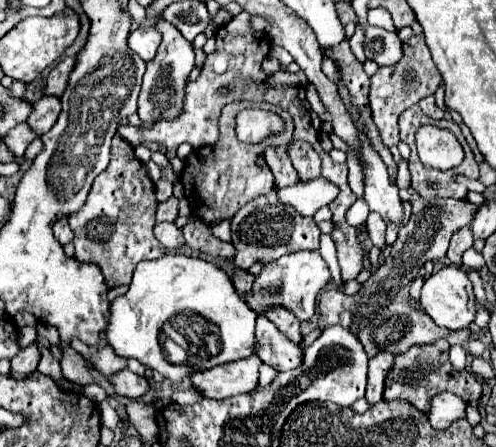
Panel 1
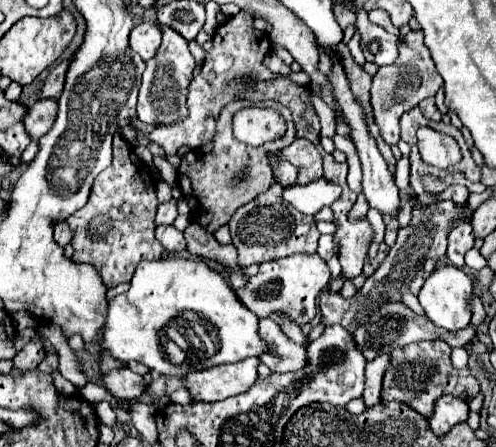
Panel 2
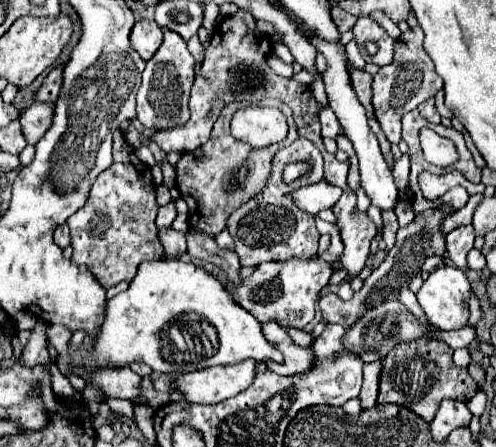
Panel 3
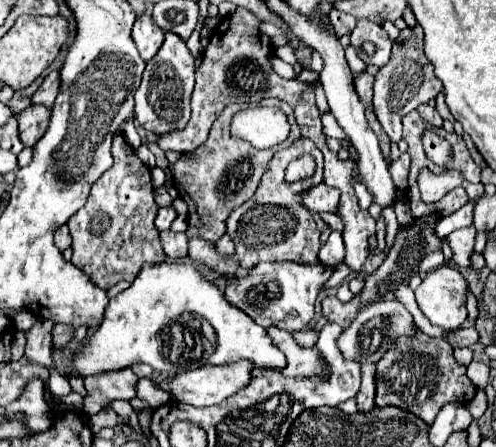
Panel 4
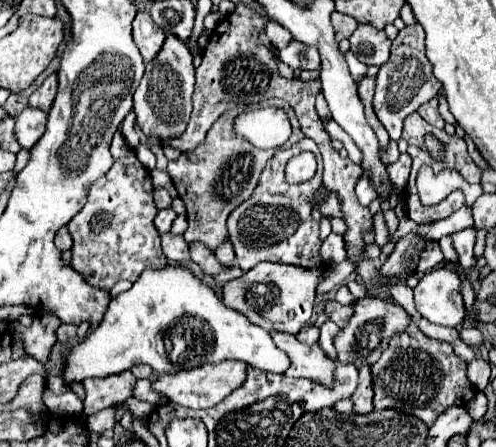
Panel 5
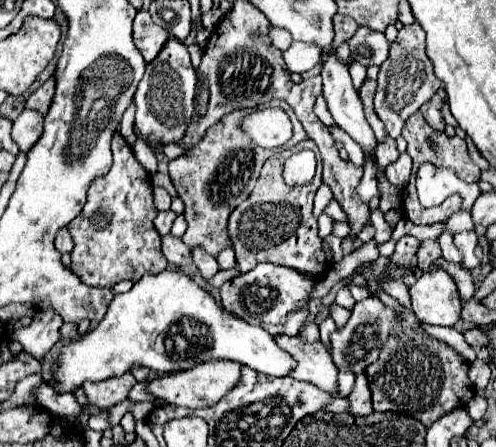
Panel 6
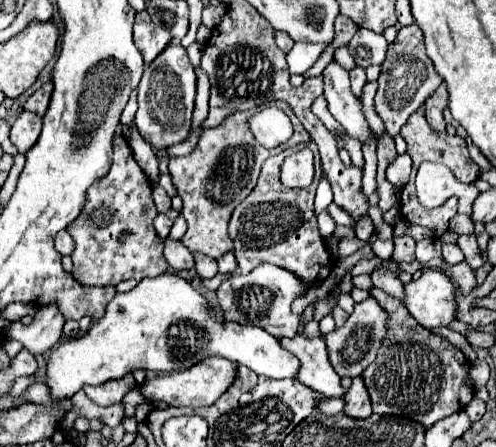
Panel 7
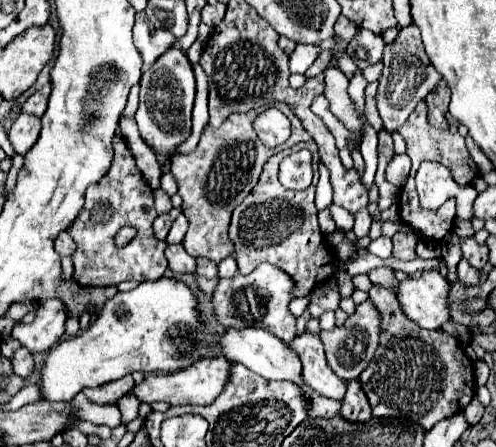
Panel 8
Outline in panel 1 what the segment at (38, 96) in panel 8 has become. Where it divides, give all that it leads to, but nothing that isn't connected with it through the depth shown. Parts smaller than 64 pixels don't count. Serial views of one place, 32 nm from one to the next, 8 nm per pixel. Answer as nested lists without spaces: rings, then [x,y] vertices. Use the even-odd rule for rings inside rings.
[[[70,56],[70,58],[64,58],[62,62],[58,62],[48,78],[46,78],[46,94],[52,94],[52,96],[62,96],[64,88],[68,86],[68,76],[70,76],[70,70],[72,66],[76,66],[76,56]]]

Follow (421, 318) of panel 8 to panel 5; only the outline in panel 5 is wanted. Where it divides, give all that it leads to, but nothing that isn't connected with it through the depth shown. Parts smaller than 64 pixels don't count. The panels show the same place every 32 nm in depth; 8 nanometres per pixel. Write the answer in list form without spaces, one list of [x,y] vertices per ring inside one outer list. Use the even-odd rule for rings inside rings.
[[[438,266],[418,282],[414,288],[414,300],[418,312],[432,324],[456,328],[466,320],[466,308],[462,300],[462,280],[458,272]]]

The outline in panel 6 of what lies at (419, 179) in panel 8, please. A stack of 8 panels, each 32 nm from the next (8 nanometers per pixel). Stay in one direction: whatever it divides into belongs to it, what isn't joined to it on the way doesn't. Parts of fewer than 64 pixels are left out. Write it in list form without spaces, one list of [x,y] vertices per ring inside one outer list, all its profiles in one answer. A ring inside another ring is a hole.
[[[429,162],[418,168],[416,188],[418,188],[418,198],[424,206],[438,206],[444,198],[458,192],[462,196],[462,210],[470,210],[476,198],[480,196],[478,184],[468,184],[460,180],[454,171],[434,166]]]

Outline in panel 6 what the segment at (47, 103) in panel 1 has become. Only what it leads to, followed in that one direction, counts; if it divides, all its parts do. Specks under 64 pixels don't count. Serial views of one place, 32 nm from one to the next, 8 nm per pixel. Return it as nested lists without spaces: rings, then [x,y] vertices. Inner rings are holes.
[[[24,108],[22,114],[14,120],[12,138],[20,146],[20,150],[28,152],[38,138],[44,132],[44,116],[40,112],[32,112],[30,108]]]

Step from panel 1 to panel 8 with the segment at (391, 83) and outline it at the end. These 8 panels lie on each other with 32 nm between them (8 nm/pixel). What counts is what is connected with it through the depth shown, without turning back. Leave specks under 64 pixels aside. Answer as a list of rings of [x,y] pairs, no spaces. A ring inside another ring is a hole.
[[[410,24],[398,32],[398,38],[386,46],[384,50],[384,70],[380,76],[380,86],[376,94],[376,106],[380,112],[380,118],[384,122],[384,128],[394,134],[398,128],[408,120],[408,116],[416,110],[416,104],[436,88],[436,84],[442,80],[442,76],[432,66],[430,58],[424,52],[424,44],[420,38],[420,28],[416,24]]]

